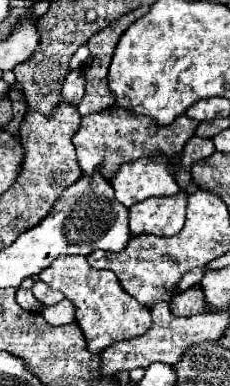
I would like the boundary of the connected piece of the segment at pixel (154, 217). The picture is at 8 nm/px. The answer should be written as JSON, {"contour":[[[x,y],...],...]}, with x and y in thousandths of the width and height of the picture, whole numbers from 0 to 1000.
{"contour":[[[778,495],[743,510],[657,510],[587,526],[561,541],[570,609],[665,604],[665,609],[761,609],[804,583],[813,500]]]}

